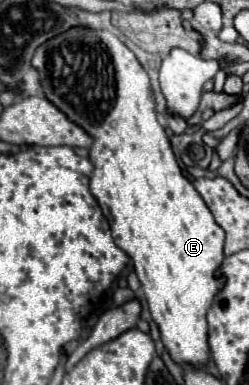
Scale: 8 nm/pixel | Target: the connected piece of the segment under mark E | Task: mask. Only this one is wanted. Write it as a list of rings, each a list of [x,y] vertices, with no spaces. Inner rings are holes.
[[[68,30],[42,44],[32,58],[32,66],[40,72],[46,98],[94,138],[90,160],[96,168],[90,176],[90,190],[98,200],[104,218],[110,222],[118,248],[122,248],[134,262],[134,270],[140,278],[152,320],[158,324],[164,348],[176,364],[204,368],[210,360],[206,312],[212,306],[214,296],[224,288],[224,276],[216,276],[216,270],[224,260],[224,230],[216,224],[194,186],[182,176],[170,140],[156,120],[148,74],[142,70],[132,50],[108,30]]]

